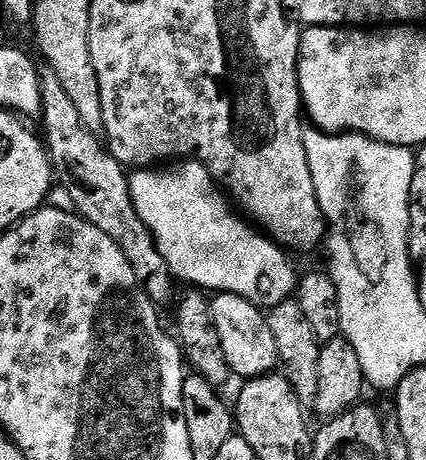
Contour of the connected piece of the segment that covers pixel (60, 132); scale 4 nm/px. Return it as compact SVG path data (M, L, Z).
M46 65L41 68L40 74L41 130L45 135L44 142L50 153L50 166L55 176L64 189L68 189L75 212L96 225L100 233L112 237L116 245L120 245L120 253L128 257L128 265L132 265L132 273L136 273L136 281L144 293L155 305L163 305L173 297L176 280L168 269L168 261L160 257L160 249L148 225L144 225L144 221L140 221L140 213L136 213L127 168L118 163L105 142L95 132L88 130L84 121L80 121L74 103L61 87L56 73L52 73L52 69Z

